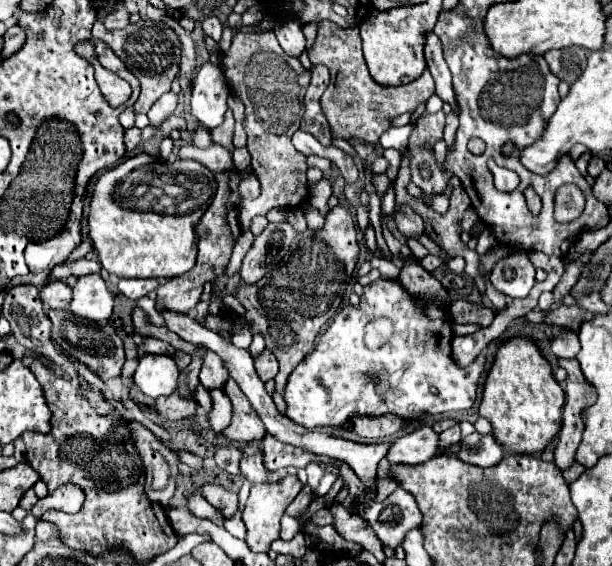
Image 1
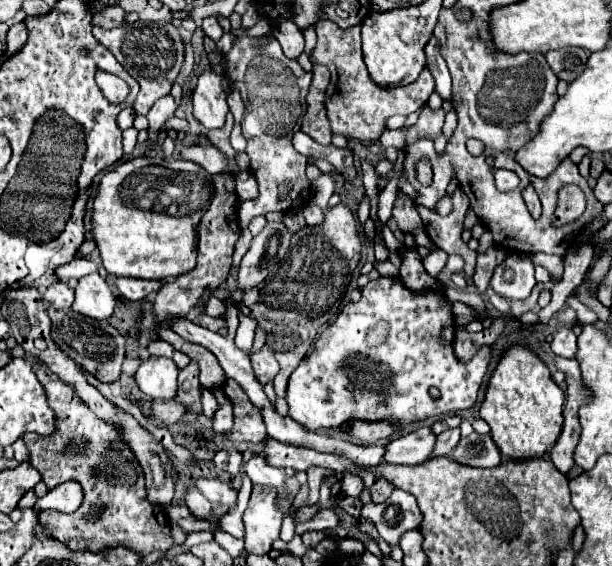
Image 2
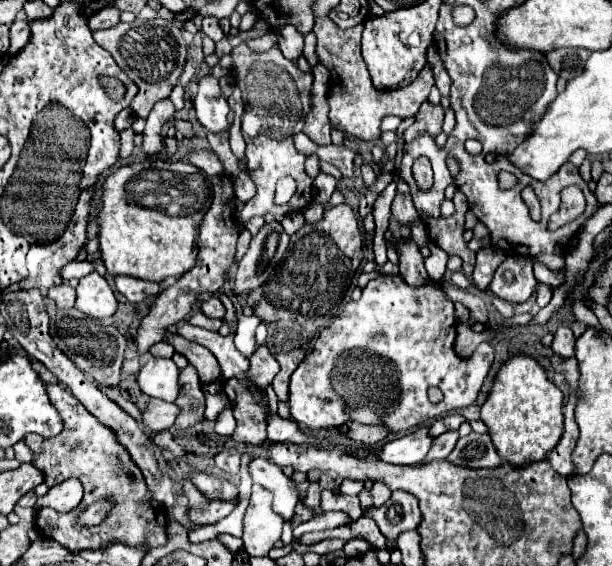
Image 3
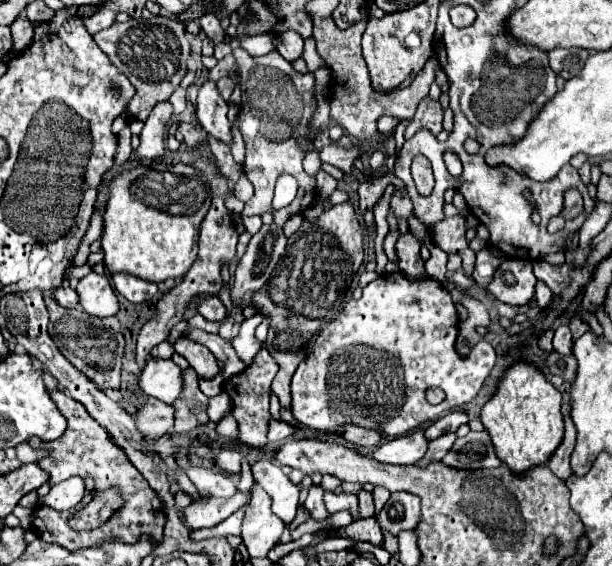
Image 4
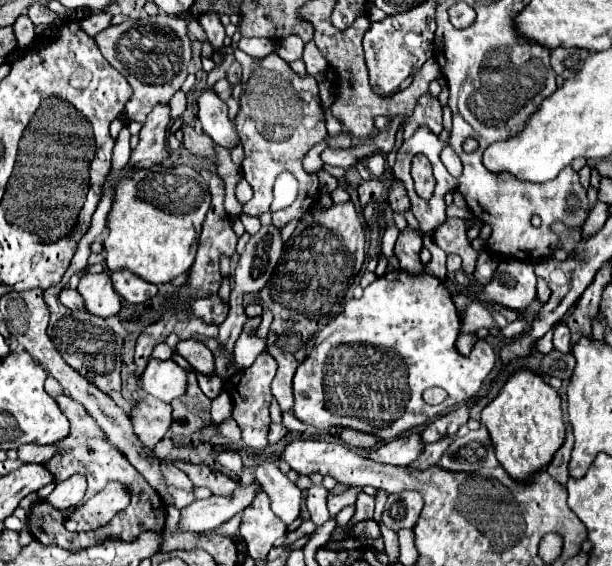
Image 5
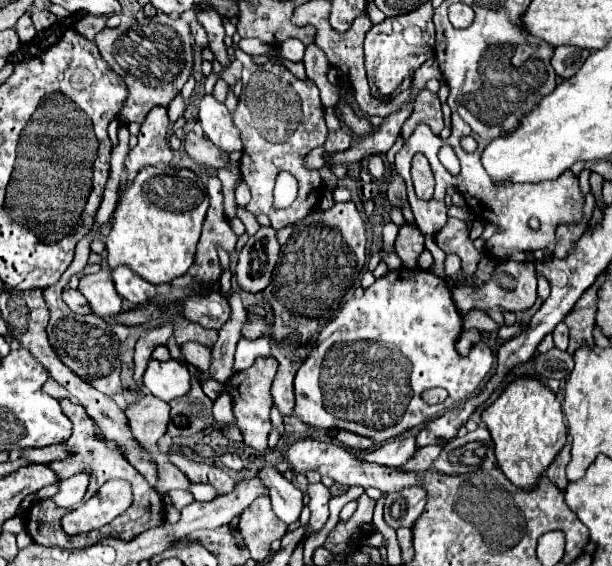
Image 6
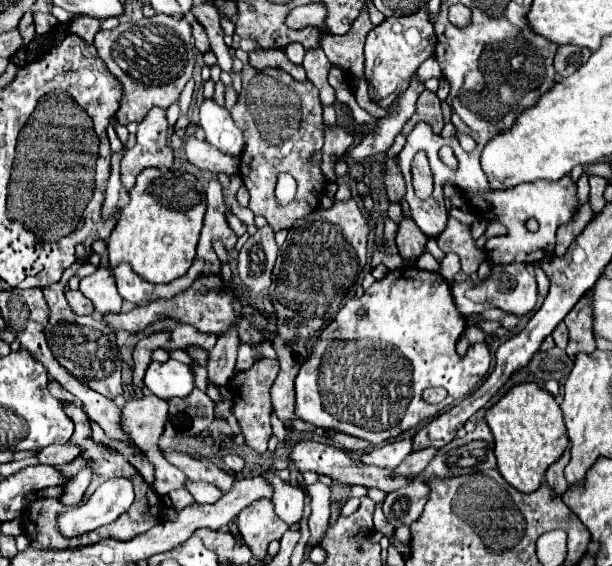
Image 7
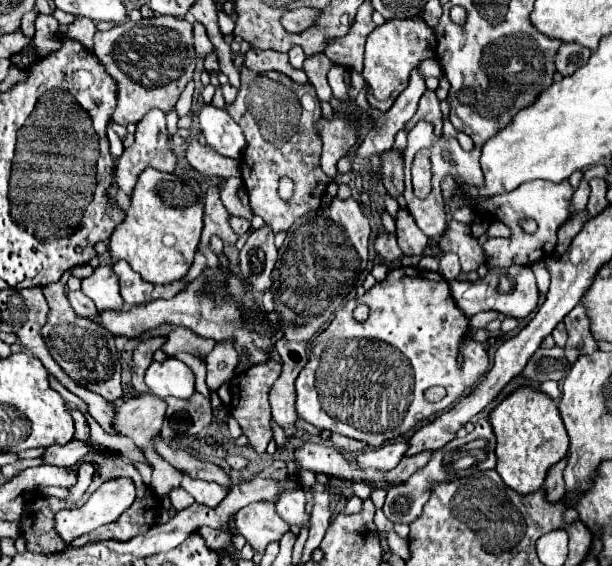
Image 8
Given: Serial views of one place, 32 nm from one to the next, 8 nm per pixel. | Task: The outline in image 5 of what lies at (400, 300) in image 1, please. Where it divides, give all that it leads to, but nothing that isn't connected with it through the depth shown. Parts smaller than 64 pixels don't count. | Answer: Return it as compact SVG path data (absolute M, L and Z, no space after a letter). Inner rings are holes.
M392 270L376 278L364 288L362 298L352 298L324 330L318 332L316 342L308 358L298 366L294 376L294 416L316 430L328 428L352 428L376 436L378 440L390 440L404 434L410 428L436 420L452 406L464 404L474 398L480 384L490 374L496 354L484 340L472 346L470 356L460 356L456 350L456 338L460 334L460 314L448 294L448 288L436 276L420 272L410 276L406 270ZM430 386L440 386L448 392L446 402L430 406L422 400L422 392Z

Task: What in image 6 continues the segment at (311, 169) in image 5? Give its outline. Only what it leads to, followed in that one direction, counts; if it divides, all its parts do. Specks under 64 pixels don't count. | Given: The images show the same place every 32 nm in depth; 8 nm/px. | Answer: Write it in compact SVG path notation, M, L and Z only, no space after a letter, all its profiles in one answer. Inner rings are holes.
M323 146L315 148L314 150L310 151L308 156L306 156L305 166L310 170L319 170L324 165L323 154Z

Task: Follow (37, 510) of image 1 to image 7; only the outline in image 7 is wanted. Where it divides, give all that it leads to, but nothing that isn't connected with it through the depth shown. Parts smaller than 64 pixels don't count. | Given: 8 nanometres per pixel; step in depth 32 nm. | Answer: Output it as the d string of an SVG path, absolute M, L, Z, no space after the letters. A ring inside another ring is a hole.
M84 466L84 468L64 486L64 496L60 496L58 500L60 500L64 506L76 506L76 504L82 500L84 492L86 492L86 488L88 488L88 484L90 484L90 478L92 478L92 468L90 468L90 466Z

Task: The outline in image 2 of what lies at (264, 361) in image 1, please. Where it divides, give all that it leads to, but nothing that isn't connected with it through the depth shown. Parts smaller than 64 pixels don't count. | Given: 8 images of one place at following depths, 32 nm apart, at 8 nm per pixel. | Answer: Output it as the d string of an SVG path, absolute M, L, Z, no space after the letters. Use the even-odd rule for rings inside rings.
M262 346L258 352L250 354L250 360L252 360L254 374L262 385L273 381L278 374L278 370L280 370L274 354L266 346Z

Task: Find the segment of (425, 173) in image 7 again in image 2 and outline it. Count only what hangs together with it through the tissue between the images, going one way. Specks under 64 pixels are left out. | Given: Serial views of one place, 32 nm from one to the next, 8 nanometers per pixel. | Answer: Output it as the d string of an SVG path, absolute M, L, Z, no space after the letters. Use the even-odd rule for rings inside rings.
M422 158L416 162L416 176L420 180L420 184L428 186L432 182L432 168L430 168L430 160Z

